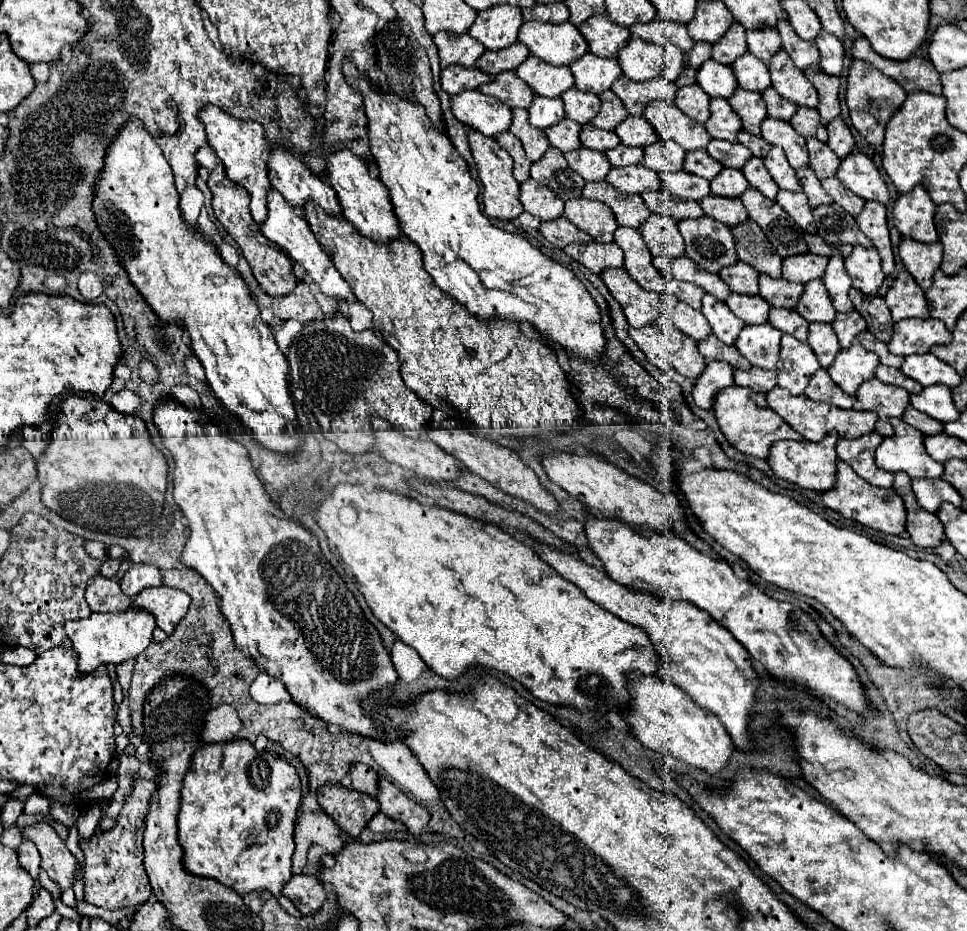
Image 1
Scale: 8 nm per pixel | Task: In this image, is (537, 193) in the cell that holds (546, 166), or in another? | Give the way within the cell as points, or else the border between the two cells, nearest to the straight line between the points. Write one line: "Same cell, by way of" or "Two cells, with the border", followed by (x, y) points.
Two cells, with the border (531, 177), (537, 183), (544, 184), (544, 186), (553, 190), (556, 196), (565, 203)

